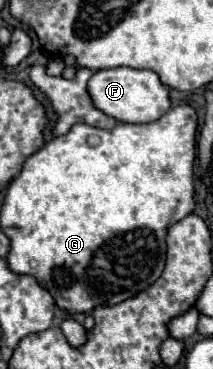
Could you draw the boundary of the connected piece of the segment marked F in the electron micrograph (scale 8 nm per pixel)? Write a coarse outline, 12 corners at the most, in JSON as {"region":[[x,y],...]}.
{"region":[[102,69],[88,91],[124,123],[150,123],[172,107],[154,71]]}

